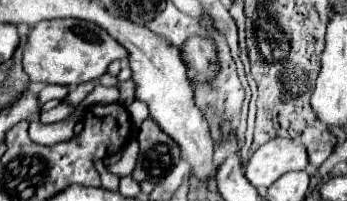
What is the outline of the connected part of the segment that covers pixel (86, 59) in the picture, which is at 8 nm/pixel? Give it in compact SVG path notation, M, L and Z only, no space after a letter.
M52 19L40 21L30 37L22 65L30 81L54 85L80 85L102 77L112 61L128 59L128 51L108 35L100 25L82 19Z

